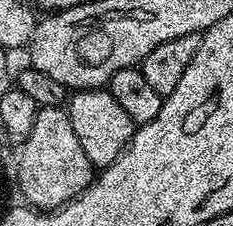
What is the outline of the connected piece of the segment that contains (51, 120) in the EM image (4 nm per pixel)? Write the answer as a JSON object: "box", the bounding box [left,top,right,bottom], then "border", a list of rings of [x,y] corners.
{"box":[17,106,95,210],"border":[[[42,106],[35,116],[35,125],[31,127],[31,136],[27,136],[27,140],[20,143],[21,159],[17,162],[17,182],[21,185],[21,194],[28,205],[39,210],[56,210],[59,206],[66,206],[72,198],[78,198],[86,188],[88,188],[95,177],[95,168],[91,164],[91,160],[87,160],[87,152],[83,152],[83,147],[79,144],[79,136],[75,136],[75,128],[71,128],[68,113],[61,106]]]}

